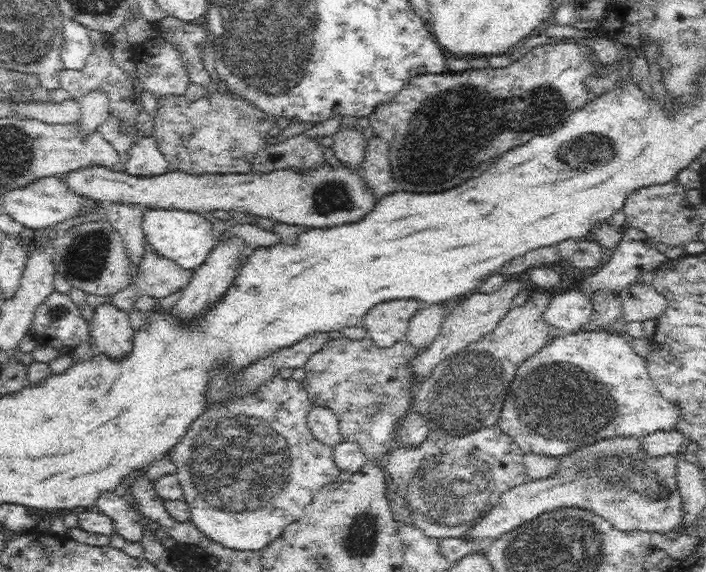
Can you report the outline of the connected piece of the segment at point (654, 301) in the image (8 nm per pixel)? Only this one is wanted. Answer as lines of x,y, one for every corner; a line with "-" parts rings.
635,283
619,292
622,301
621,321
646,321
658,319
668,310
667,298
654,284

